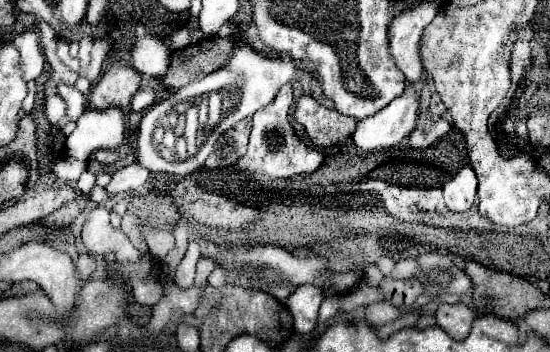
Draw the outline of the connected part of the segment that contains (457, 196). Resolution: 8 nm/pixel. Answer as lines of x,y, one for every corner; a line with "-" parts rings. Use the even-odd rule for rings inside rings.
464,166
450,182
444,184
444,200
446,208
452,212
464,212
472,208
476,200
476,174
470,166

